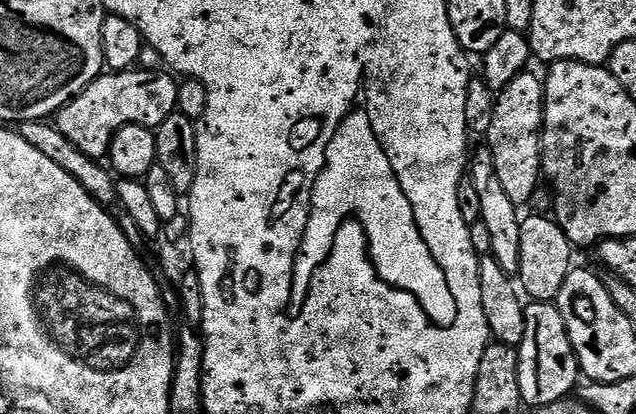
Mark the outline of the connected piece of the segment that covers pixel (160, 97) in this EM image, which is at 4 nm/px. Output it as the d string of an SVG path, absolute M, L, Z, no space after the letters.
M144 66L129 68L125 72L104 71L81 94L77 94L64 108L55 113L56 128L86 156L103 158L108 155L111 141L120 128L136 124L142 128L156 129L171 112L176 111L176 77L170 71L150 72Z

